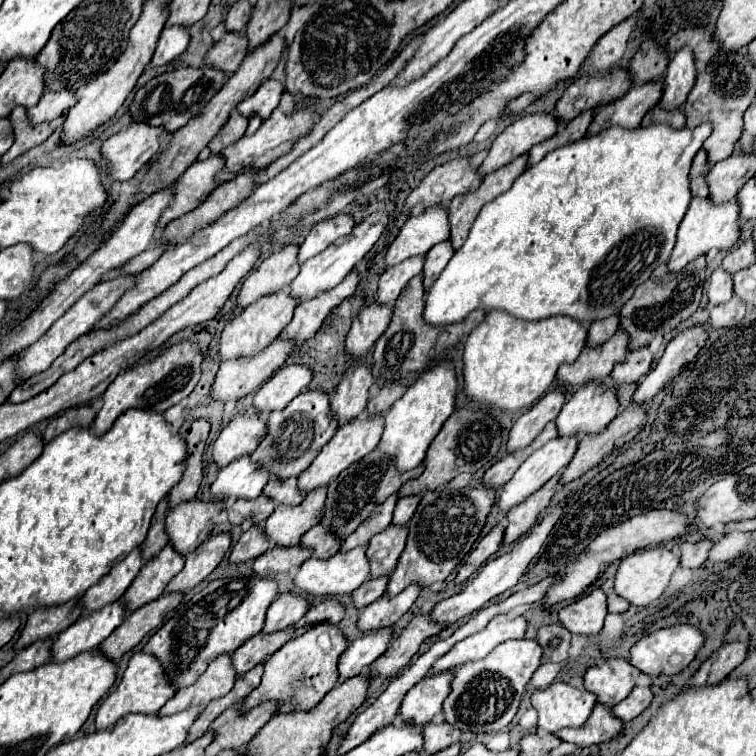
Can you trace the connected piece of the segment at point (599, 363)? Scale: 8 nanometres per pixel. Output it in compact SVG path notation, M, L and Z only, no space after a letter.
M618 330L608 342L596 348L584 348L574 364L558 368L560 386L584 386L594 380L604 380L610 376L614 364L622 362L628 352L628 336Z

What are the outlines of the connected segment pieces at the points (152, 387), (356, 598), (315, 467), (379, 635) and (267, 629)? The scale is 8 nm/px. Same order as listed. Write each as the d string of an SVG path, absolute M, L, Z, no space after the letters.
M184 340L184 342L174 344L172 348L164 350L154 360L142 362L142 364L122 372L104 392L104 406L98 412L98 416L94 420L94 426L92 426L94 434L104 434L106 430L110 430L110 426L116 422L116 418L122 412L126 412L128 408L164 412L170 406L178 404L198 384L198 380L200 380L200 364L202 364L200 348L194 342Z
M376 578L376 580L366 580L358 590L352 592L352 604L362 610L366 608L368 604L372 604L374 600L378 600L384 590L386 590L386 582L388 578Z
M374 416L374 418L356 418L352 422L342 424L336 434L332 436L332 440L320 450L320 454L314 458L314 462L310 464L310 468L306 468L306 472L302 472L302 476L298 476L298 490L302 494L312 492L314 488L322 488L326 486L330 480L334 480L342 470L346 470L348 466L352 466L354 462L362 460L366 454L370 454L382 436L384 424L382 424L382 416Z
M384 628L372 634L364 634L362 638L354 640L338 660L338 676L340 680L348 680L352 676L362 674L366 666L370 666L380 654L386 652L388 642L392 636L392 628Z
M292 594L278 596L266 612L266 622L264 622L262 632L272 634L272 632L286 630L286 628L294 626L308 612L308 606L310 604L304 598L298 598Z

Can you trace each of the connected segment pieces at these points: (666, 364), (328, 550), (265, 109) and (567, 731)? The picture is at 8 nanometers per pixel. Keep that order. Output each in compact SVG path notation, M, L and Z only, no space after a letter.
M692 326L672 338L656 368L650 370L638 384L638 390L632 396L632 404L642 404L644 410L650 408L652 398L662 392L694 360L694 356L704 346L706 338L708 334L702 326Z
M314 526L310 528L302 540L300 540L300 546L302 548L310 548L312 550L312 556L318 558L318 560L328 560L330 556L334 556L338 552L342 542L338 542L332 534L328 534L322 526Z
M266 80L254 96L250 96L248 100L242 100L238 104L238 112L246 118L252 118L252 116L260 116L262 120L268 120L270 114L274 112L274 108L278 106L280 102L280 96L284 92L284 86L282 82L278 80Z
M596 704L592 716L588 718L588 722L582 728L564 728L564 730L556 732L556 736L562 738L564 742L592 746L592 744L608 742L622 730L622 726L624 726L624 722L618 720L618 716L614 716L610 708Z

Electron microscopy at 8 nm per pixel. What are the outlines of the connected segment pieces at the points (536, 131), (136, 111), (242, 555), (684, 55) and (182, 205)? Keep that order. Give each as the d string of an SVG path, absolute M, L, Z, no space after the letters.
M548 114L524 116L516 120L492 142L488 156L478 166L478 176L486 176L510 164L518 156L526 154L532 146L554 136L556 130L558 130L558 122L554 120L554 116L548 116Z
M186 66L164 72L152 78L146 86L142 86L136 92L130 112L138 122L148 122L152 126L166 126L166 130L176 132L178 128L186 126L186 122L190 122L194 116L198 116L198 112L202 112L202 108L210 102L210 98L216 96L216 92L222 88L222 84L228 78L230 74L210 66L200 66L200 68Z
M252 526L248 532L244 532L238 540L238 544L232 548L228 562L230 564L240 564L240 562L248 562L254 560L256 556L264 554L270 548L270 542L266 540L264 532L260 526Z
M682 48L670 58L668 70L664 74L664 88L658 106L668 112L682 108L686 96L694 86L694 80L696 80L696 64L694 64L692 50Z
M210 156L208 160L194 162L180 176L174 200L166 208L166 212L162 214L162 218L158 222L158 228L162 230L168 222L188 214L194 208L198 208L198 204L202 204L206 200L206 196L218 186L214 176L218 172L222 172L222 168L224 168L224 158L222 156Z

